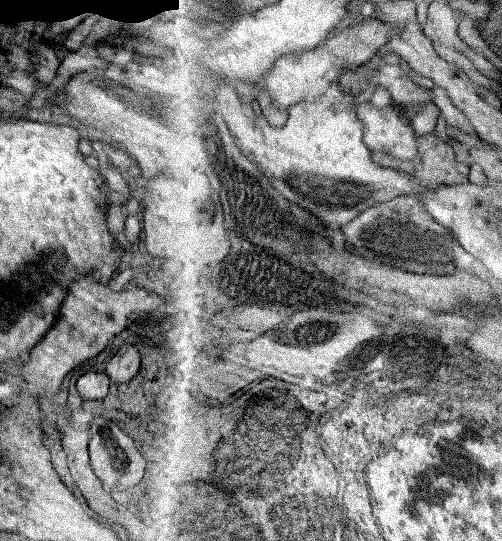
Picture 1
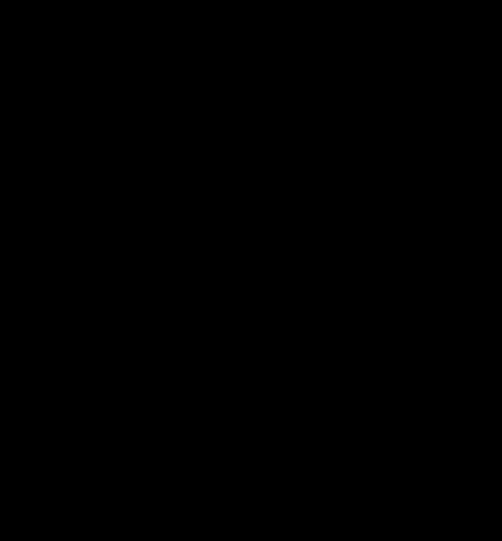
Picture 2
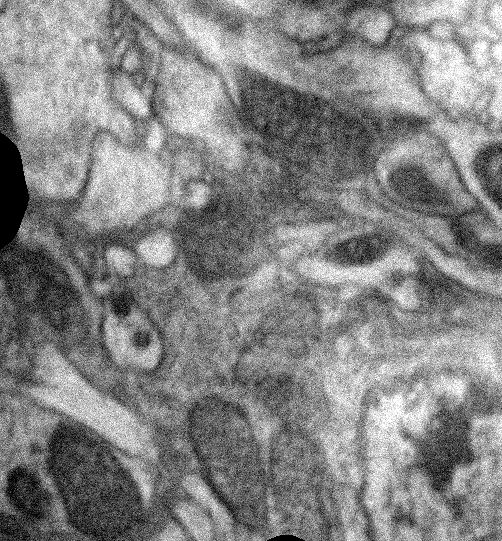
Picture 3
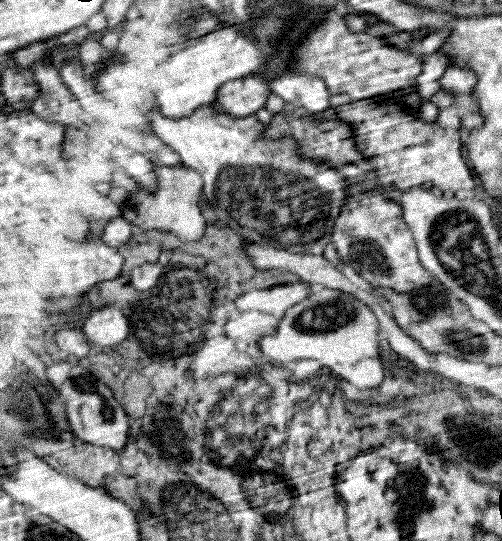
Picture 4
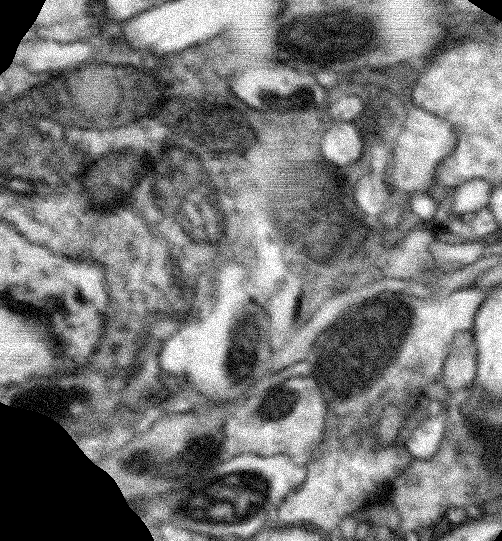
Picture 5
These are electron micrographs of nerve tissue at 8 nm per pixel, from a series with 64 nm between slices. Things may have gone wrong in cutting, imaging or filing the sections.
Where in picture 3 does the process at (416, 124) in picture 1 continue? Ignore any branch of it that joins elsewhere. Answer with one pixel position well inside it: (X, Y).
(479, 50)

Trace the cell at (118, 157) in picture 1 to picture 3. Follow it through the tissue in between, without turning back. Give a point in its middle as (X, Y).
(145, 37)

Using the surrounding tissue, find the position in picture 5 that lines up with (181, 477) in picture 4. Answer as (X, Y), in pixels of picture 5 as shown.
(171, 106)

